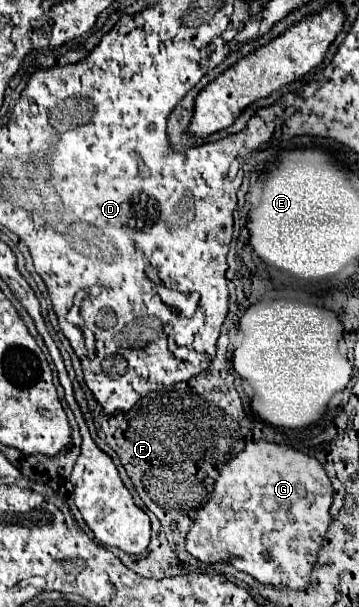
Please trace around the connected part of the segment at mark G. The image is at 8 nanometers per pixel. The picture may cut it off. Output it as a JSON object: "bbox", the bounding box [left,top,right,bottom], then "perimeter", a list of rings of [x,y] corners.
{"bbox":[185,440,331,590],"perimeter":[[[263,440],[249,442],[233,460],[225,464],[215,480],[211,498],[195,512],[193,524],[185,536],[185,550],[203,564],[227,562],[261,584],[271,584],[279,590],[305,590],[317,562],[317,552],[331,524],[331,502],[331,480],[315,458],[281,444]]]}

